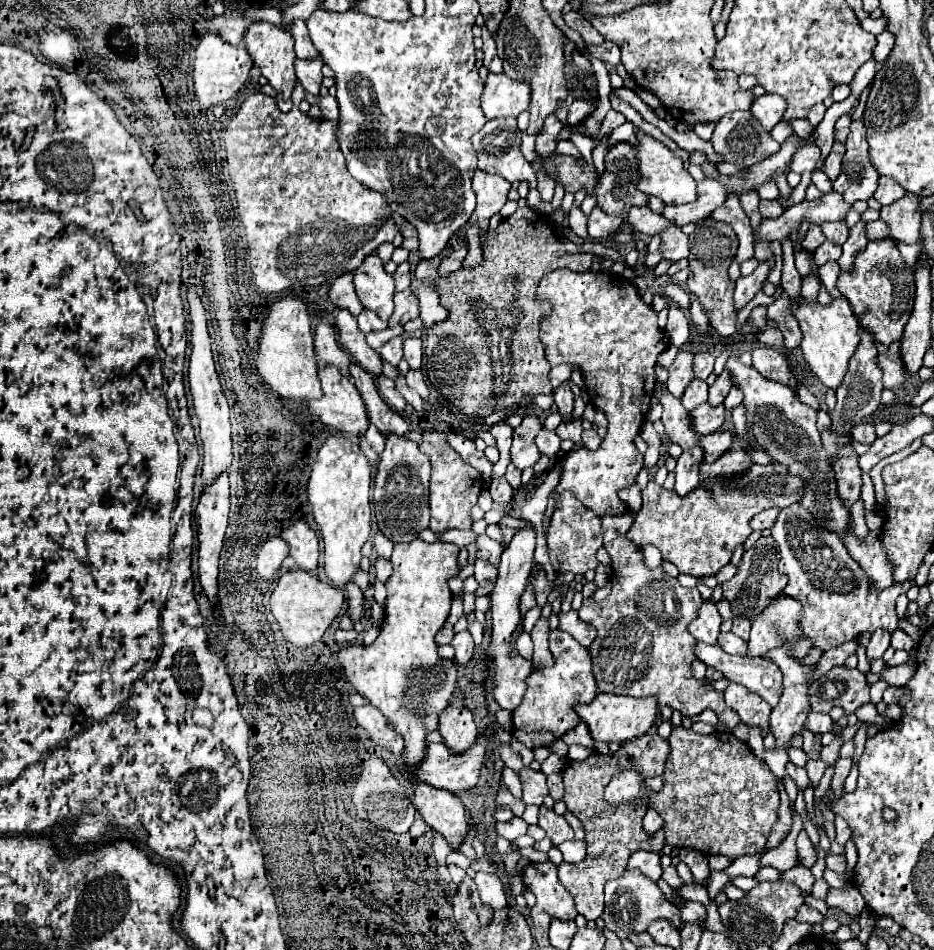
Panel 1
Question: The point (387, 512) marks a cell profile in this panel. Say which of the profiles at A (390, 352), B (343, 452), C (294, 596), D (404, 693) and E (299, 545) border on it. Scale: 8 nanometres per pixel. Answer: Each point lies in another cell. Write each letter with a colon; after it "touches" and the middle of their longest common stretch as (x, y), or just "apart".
A: apart
B: touches (371, 489)
C: apart
D: touches (406, 542)
E: apart

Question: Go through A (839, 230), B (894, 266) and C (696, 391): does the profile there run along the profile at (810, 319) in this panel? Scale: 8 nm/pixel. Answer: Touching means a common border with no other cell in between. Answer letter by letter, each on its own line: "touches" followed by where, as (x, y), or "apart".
A: apart
B: touches (851, 310)
C: apart

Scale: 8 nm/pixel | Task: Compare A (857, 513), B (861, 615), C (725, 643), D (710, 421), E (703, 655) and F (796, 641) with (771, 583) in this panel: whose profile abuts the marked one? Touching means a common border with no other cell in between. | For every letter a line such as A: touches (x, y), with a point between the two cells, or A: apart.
A: apart
B: touches (778, 563)
C: apart
D: apart
E: apart
F: touches (766, 607)

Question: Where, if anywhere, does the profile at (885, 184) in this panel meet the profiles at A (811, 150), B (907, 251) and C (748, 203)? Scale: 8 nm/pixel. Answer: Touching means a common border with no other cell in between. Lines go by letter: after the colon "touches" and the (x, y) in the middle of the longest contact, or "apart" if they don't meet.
A: apart
B: apart
C: apart

